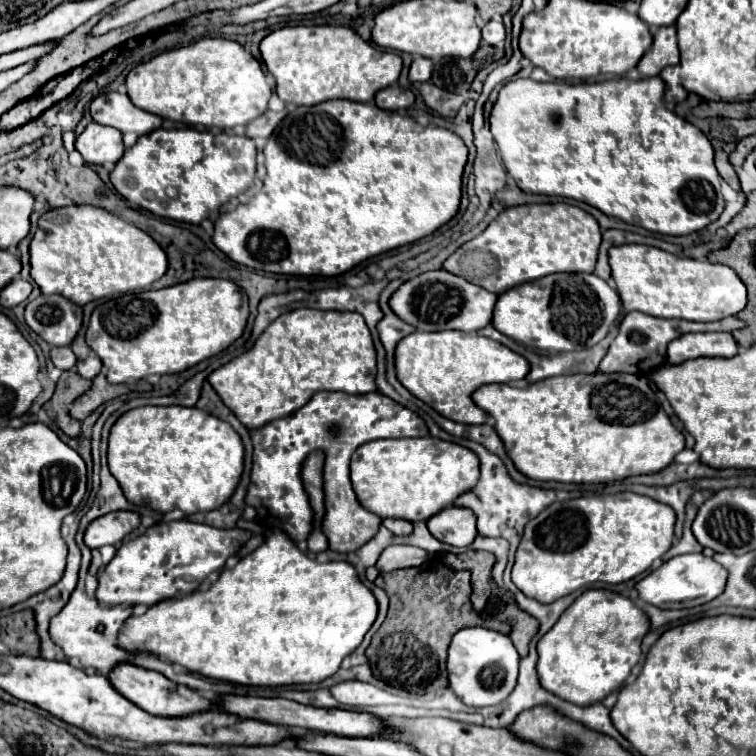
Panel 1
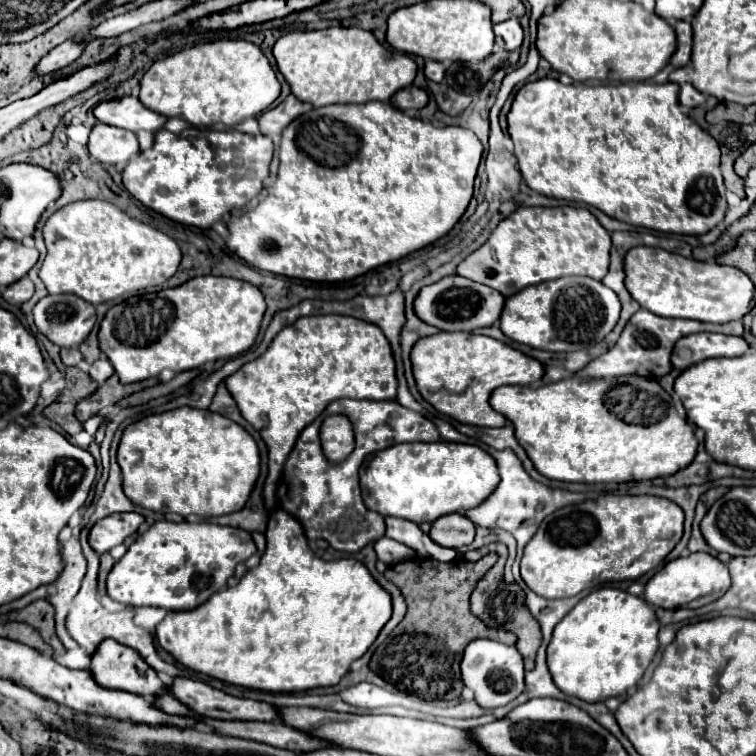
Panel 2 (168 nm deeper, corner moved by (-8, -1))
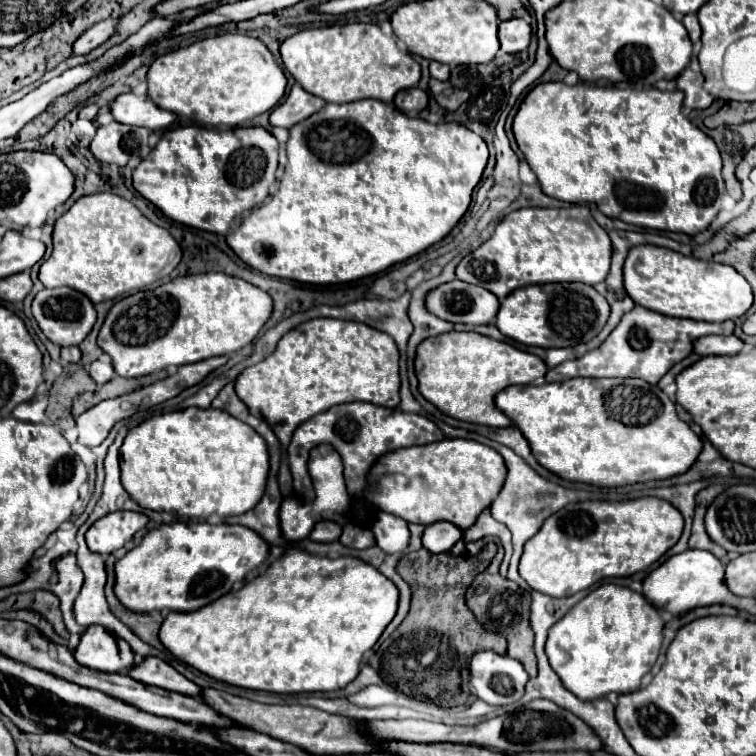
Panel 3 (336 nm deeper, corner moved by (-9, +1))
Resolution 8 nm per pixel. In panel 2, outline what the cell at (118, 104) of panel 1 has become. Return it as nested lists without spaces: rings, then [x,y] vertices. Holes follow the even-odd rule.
[[[124,95],[120,99],[112,99],[112,101],[102,101],[100,105],[94,107],[94,115],[96,119],[100,119],[106,125],[114,125],[114,127],[122,127],[128,131],[150,131],[156,133],[160,131],[168,117],[150,111],[148,107],[144,107],[140,103],[138,97],[132,95]]]

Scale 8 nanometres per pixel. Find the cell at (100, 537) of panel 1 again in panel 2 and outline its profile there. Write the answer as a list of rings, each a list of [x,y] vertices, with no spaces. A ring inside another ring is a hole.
[[[114,513],[110,517],[100,519],[90,529],[88,543],[98,555],[106,553],[114,545],[120,545],[128,535],[136,533],[142,523],[144,523],[144,517],[140,513]]]

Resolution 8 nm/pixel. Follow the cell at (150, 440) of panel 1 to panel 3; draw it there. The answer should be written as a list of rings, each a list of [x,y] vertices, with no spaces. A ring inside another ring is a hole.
[[[189,407],[157,415],[131,429],[121,445],[121,481],[127,493],[143,509],[171,513],[173,517],[207,519],[213,513],[243,515],[251,511],[263,497],[269,475],[267,443],[247,423],[219,409]]]

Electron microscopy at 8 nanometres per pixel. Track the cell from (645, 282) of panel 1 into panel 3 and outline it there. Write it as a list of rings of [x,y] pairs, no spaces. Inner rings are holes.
[[[637,245],[629,249],[623,267],[623,283],[627,295],[637,305],[669,317],[727,321],[745,315],[753,303],[753,291],[749,283],[733,267],[685,257],[677,251],[657,245]]]

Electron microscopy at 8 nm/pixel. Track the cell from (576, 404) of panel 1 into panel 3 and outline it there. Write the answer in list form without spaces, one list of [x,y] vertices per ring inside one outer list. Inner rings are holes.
[[[577,377],[559,383],[515,385],[499,391],[495,403],[527,437],[535,459],[567,481],[623,487],[669,479],[685,473],[703,447],[689,425],[677,417],[675,403],[657,385],[641,379]]]

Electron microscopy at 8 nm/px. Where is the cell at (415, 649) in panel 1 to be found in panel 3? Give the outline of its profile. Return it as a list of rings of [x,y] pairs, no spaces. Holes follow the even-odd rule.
[[[487,543],[477,555],[431,555],[425,549],[405,555],[397,573],[409,583],[413,591],[411,611],[395,633],[369,657],[369,665],[381,679],[397,691],[439,707],[465,705],[471,697],[469,689],[469,661],[481,649],[505,653],[507,643],[501,635],[485,631],[475,615],[465,605],[465,591],[477,573],[487,569],[497,553],[495,543]]]

